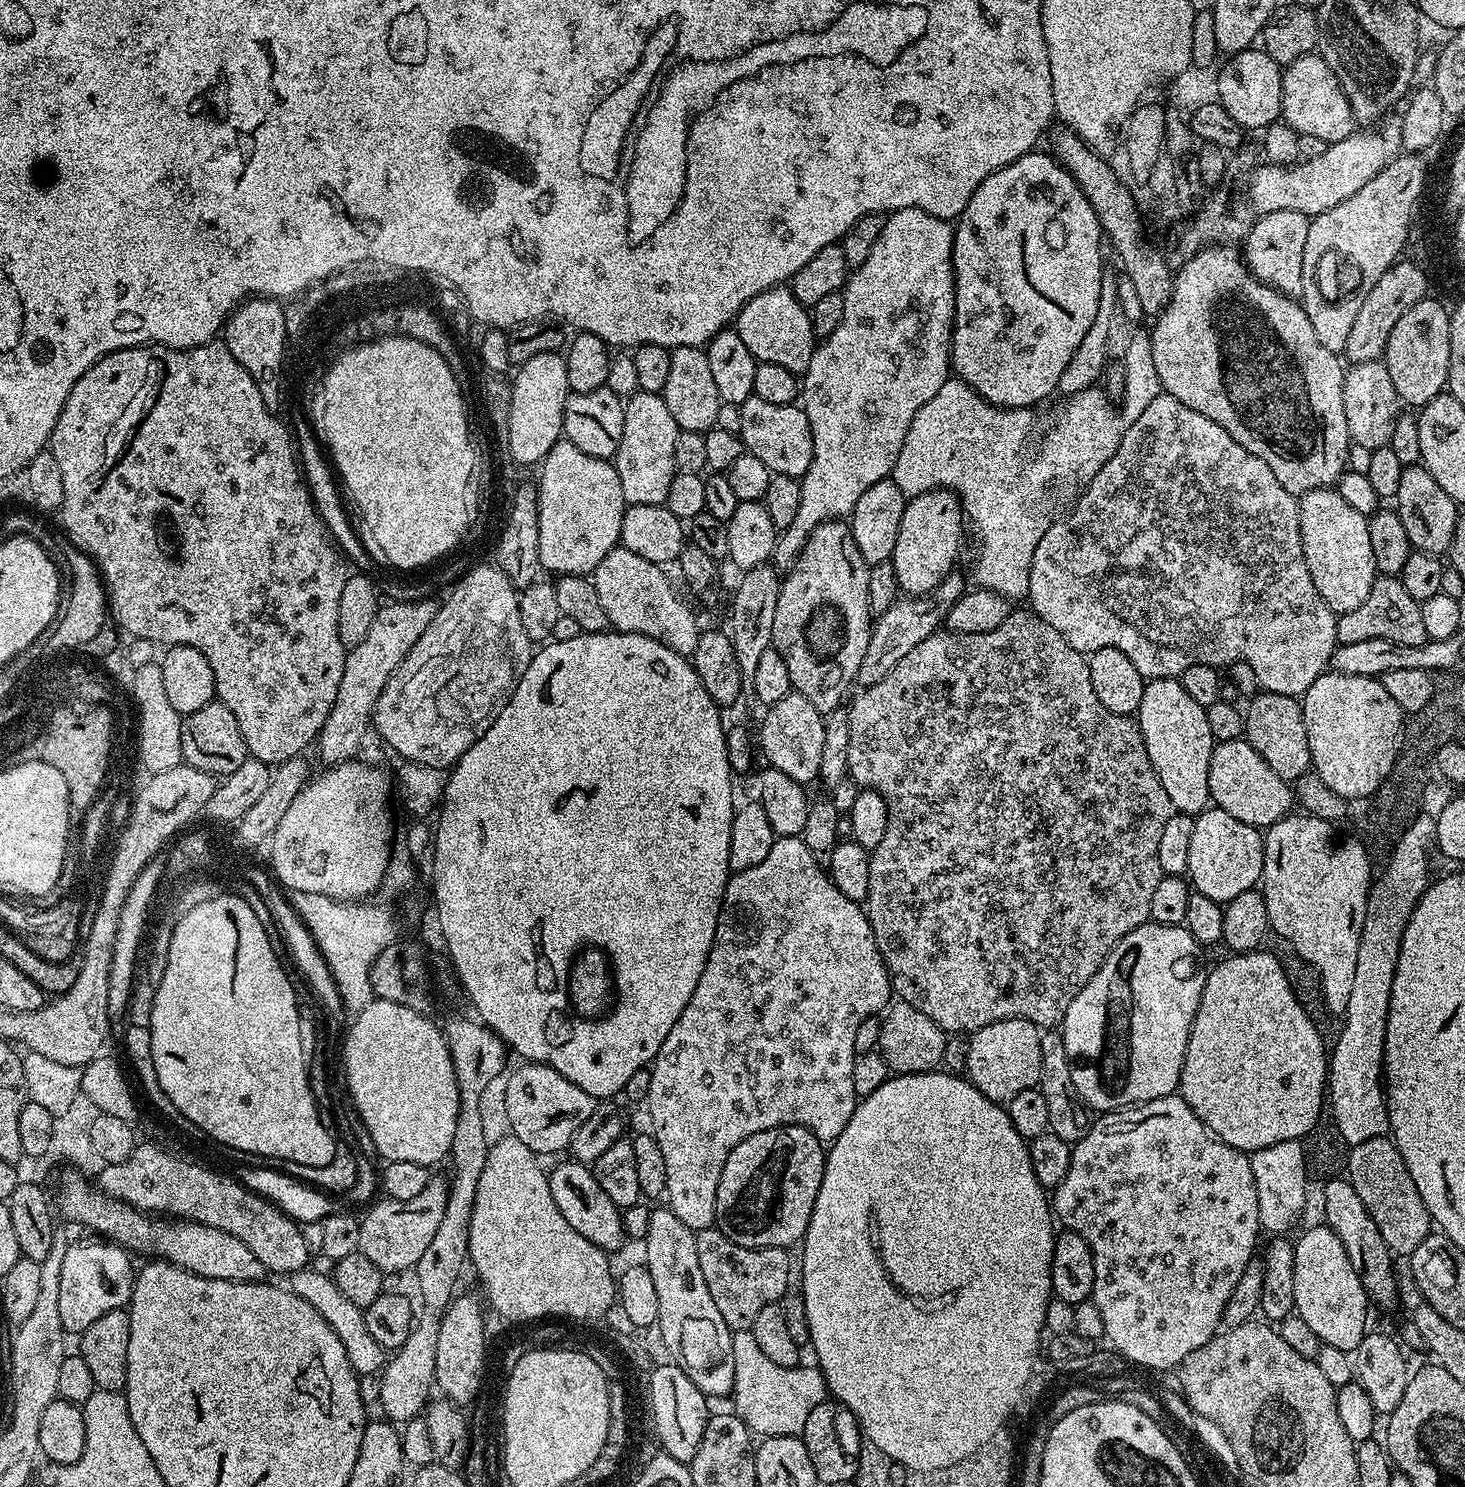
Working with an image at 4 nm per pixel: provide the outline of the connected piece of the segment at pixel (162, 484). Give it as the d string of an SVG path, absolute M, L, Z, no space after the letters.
M213 338L206 344L200 344L197 348L168 348L164 344L140 344L136 348L119 348L117 352L111 352L102 357L90 370L74 382L74 386L68 389L68 397L62 406L62 414L58 414L58 422L52 431L50 441L50 451L54 454L54 462L58 462L59 468L62 469L62 486L64 487L64 501L58 509L58 517L64 523L63 531L69 540L76 545L82 552L87 552L88 556L95 562L96 567L100 569L100 575L104 578L104 587L108 594L108 603L112 618L123 631L128 631L130 635L137 636L140 640L153 640L156 644L163 646L190 646L197 648L210 662L210 670L214 670L214 686L216 687L215 699L220 700L226 706L230 706L230 711L234 718L238 718L238 730L242 730L242 738L248 747L248 755L251 759L260 760L269 766L275 766L286 762L290 758L301 755L305 750L304 747L311 745L316 737L320 735L322 726L334 706L334 698L338 698L338 682L342 682L342 670L344 669L344 653L346 649L338 638L338 598L342 598L342 586L346 586L350 575L349 565L345 557L341 555L335 543L330 539L328 532L312 503L312 496L308 492L308 486L301 469L298 467L298 452L294 447L294 436L290 431L289 425L284 424L276 417L277 413L262 402L262 394L258 386L254 386L254 378L246 374L242 362L230 354L228 347L219 339Z

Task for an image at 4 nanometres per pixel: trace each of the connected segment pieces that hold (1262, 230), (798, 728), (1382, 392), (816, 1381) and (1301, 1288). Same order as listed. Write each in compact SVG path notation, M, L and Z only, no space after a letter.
M1278 210L1265 212L1257 220L1260 221L1251 225L1248 235L1242 240L1242 255L1249 272L1284 295L1299 297L1302 290L1302 250L1306 250L1309 217L1294 210Z
M798 691L789 692L782 702L771 705L767 709L764 721L758 732L758 748L764 751L767 763L771 767L782 770L782 774L790 774L800 784L811 785L817 779L821 765L822 744L826 739L824 733L825 717Z
M1371 360L1353 364L1345 371L1342 406L1346 410L1346 426L1351 443L1373 449L1385 447L1391 441L1394 422L1402 404L1394 390L1394 382L1390 382L1388 368L1383 362Z
M751 1330L746 1332L733 1332L733 1354L734 1354L734 1382L730 1400L734 1405L734 1411L740 1421L750 1429L757 1437L766 1436L800 1436L803 1433L806 1421L814 1406L818 1406L829 1395L828 1384L824 1381L824 1374L819 1367L804 1368L797 1366L787 1368L777 1366L762 1350L758 1350L758 1342L754 1342L754 1334Z
M1319 1227L1306 1229L1294 1240L1294 1312L1306 1322L1306 1326L1310 1326L1310 1330L1314 1330L1321 1345L1329 1344L1352 1354L1370 1328L1368 1291L1362 1286L1357 1265L1346 1258L1342 1238L1338 1238L1332 1228Z

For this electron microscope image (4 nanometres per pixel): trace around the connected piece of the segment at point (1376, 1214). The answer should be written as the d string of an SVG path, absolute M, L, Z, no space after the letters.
M1379 1136L1378 1138L1370 1138L1370 1142L1362 1142L1361 1144L1351 1145L1348 1149L1348 1167L1346 1169L1346 1178L1354 1186L1354 1190L1358 1190L1358 1198L1362 1198L1362 1206L1366 1206L1366 1210L1370 1214L1370 1218L1374 1218L1374 1226L1378 1226L1378 1234L1382 1234L1383 1240L1386 1241L1388 1249L1397 1257L1411 1257L1414 1250L1418 1250L1420 1243L1427 1238L1433 1231L1432 1215L1426 1210L1426 1202L1422 1202L1422 1194L1418 1194L1418 1186L1414 1186L1414 1178L1410 1178L1410 1170L1406 1170L1406 1162L1402 1162L1402 1154L1397 1150L1395 1144L1392 1143L1388 1136Z

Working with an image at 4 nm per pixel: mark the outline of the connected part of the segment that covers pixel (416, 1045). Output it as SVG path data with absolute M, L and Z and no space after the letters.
M373 999L364 1009L355 1013L353 1020L356 1021L349 1026L344 1036L342 1067L353 1106L377 1154L384 1156L385 1161L418 1162L435 1166L452 1151L460 1099L450 1050L441 1025L435 1024L424 1014L423 1011L402 1006L398 1002Z

